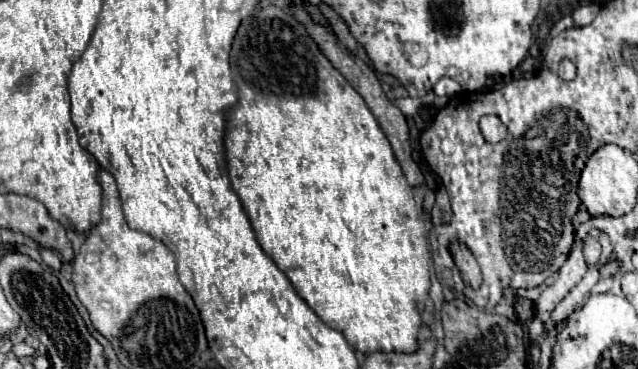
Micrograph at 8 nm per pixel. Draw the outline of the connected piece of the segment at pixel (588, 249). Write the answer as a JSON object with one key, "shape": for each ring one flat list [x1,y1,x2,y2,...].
{"shape":[[588,235,588,237,584,239,582,253,584,253,584,259,586,259,586,263,588,263,588,265,596,263,596,261,598,261,598,257,600,257,600,243,598,243,598,239]]}

